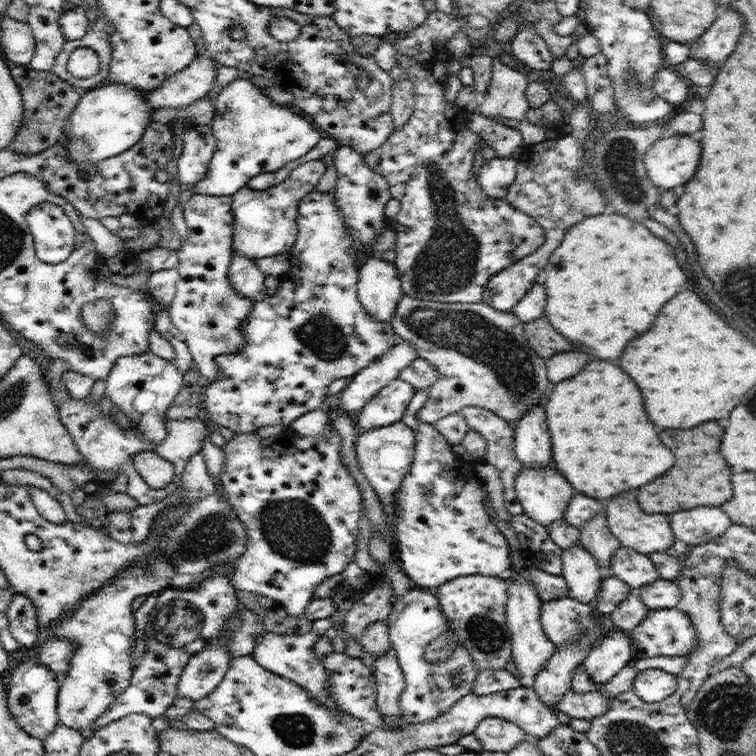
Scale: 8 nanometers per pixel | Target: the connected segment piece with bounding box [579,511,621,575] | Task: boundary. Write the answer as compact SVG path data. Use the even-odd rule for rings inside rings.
M605 511L596 513L579 530L580 543L594 555L605 575L612 574L612 555L621 544L608 528Z

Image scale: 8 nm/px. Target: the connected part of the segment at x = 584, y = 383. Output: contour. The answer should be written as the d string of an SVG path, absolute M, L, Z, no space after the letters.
M606 360L590 362L580 374L558 382L546 404L548 428L552 434L552 460L568 478L574 490L590 498L610 498L618 492L644 486L674 466L674 454L658 440L654 424L644 412L644 400L628 374Z

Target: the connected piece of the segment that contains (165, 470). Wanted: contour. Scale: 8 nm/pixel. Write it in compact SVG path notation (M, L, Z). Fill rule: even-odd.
M156 451L134 453L132 462L143 480L156 490L165 488L173 480L174 465Z

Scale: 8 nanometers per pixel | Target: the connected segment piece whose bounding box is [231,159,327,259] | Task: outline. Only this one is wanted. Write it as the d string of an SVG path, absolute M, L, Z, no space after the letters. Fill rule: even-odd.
M322 159L308 161L296 166L280 184L264 189L254 190L248 185L232 195L232 212L234 214L232 234L232 254L240 253L255 259L274 256L278 253L291 252L297 239L298 204L311 190L314 190L324 176L327 165Z

